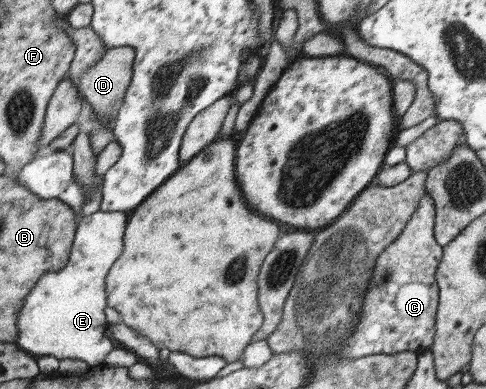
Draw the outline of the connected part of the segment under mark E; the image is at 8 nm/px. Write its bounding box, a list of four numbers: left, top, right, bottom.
[16,211,130,368]

